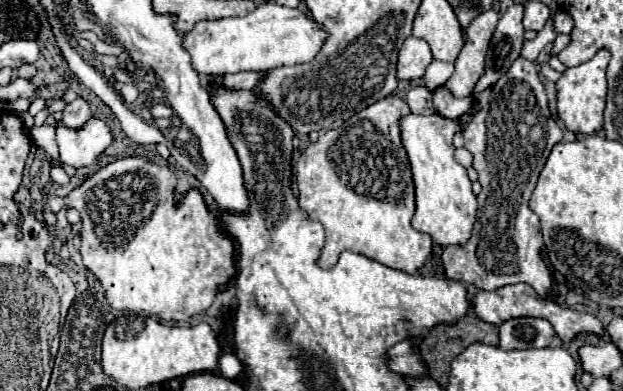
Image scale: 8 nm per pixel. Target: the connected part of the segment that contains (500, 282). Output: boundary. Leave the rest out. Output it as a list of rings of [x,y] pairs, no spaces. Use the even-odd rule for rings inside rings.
[[[517,58],[505,80],[507,84],[501,80],[495,84],[487,108],[475,114],[463,134],[463,146],[473,154],[473,168],[483,186],[477,196],[477,226],[465,246],[447,246],[441,258],[449,280],[475,284],[481,290],[525,282],[545,298],[553,288],[553,278],[541,258],[539,218],[527,202],[551,148],[561,142],[563,132],[551,118],[547,94],[533,62]]]

